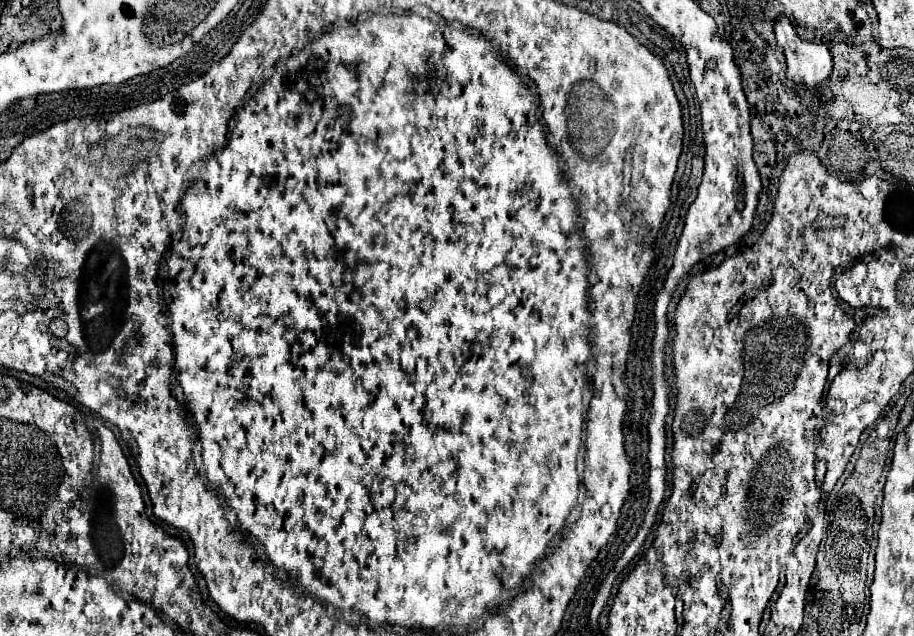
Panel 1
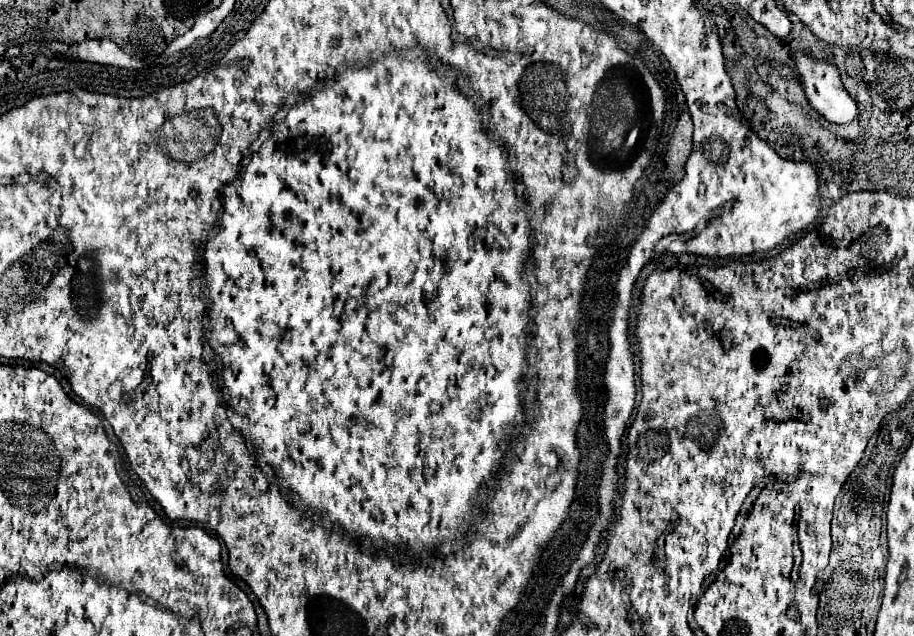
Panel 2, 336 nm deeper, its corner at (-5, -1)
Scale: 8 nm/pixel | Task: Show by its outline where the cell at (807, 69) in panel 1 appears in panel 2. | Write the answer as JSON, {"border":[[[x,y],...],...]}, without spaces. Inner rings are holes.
{"border":[[[795,51],[793,59],[795,59],[795,73],[799,77],[799,83],[805,91],[805,97],[807,97],[809,105],[831,123],[853,121],[855,115],[857,115],[857,105],[855,105],[853,97],[847,93],[847,89],[843,87],[843,81],[841,81],[841,75],[839,75],[837,67],[829,61],[817,61],[805,51]]]}

